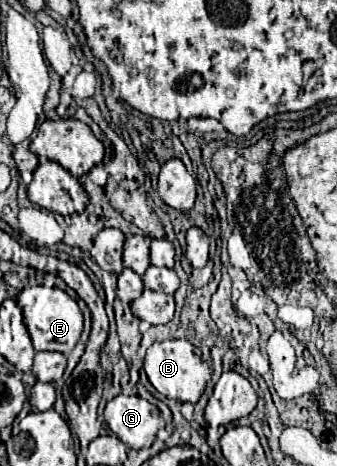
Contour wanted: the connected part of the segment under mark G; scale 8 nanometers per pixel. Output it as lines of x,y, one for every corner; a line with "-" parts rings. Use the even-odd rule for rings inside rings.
116,396
112,398
108,404
106,404
106,410
104,410
104,418
106,418
106,424
110,426
110,430
132,450
142,450
142,448
150,448
154,438
156,438
156,432
164,426
164,418
162,418
162,412
150,404
148,400
140,398
140,396

